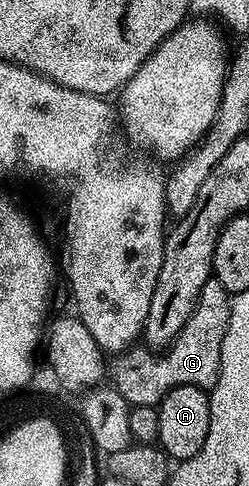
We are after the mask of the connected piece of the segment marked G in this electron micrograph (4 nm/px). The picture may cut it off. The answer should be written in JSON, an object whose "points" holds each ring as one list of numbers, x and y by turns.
{"points":[[215,278,208,280,196,303,194,314,190,314,184,329,163,354,157,354,147,346,133,346,128,351,119,353,113,359,116,360,113,364,111,361,111,387,116,388,128,404,137,408,159,405,166,394,178,386,198,386,211,390,220,377,222,338,226,338,231,309,230,293,224,289,222,282]]}

